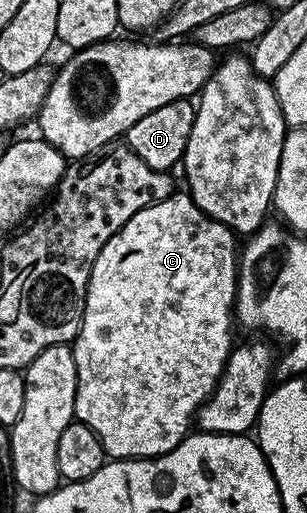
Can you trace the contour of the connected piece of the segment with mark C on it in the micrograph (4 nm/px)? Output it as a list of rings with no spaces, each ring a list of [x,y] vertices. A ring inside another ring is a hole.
[[[174,191],[172,196],[165,200],[154,200],[127,226],[123,226],[99,250],[99,258],[95,258],[95,266],[91,266],[91,278],[85,295],[85,313],[81,329],[77,339],[72,341],[71,347],[75,354],[75,366],[77,367],[77,389],[75,390],[74,417],[80,423],[91,426],[103,442],[103,450],[106,457],[114,460],[148,460],[155,456],[162,456],[185,437],[190,435],[191,425],[194,423],[197,410],[208,400],[209,396],[217,388],[221,375],[225,370],[225,363],[229,360],[229,354],[235,347],[233,340],[233,328],[235,329],[235,305],[237,302],[237,270],[239,267],[239,240],[235,233],[223,222],[209,217],[196,205],[192,197],[184,191]]]

